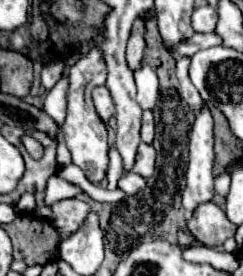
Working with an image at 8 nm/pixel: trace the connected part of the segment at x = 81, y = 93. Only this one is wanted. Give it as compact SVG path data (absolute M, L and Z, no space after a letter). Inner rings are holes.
M90 47L90 51L84 57L80 57L74 65L68 67L68 75L70 75L68 117L62 125L62 133L64 133L66 145L72 153L72 163L78 165L92 183L100 183L108 169L108 149L110 149L106 125L98 117L94 103L92 103L92 91L106 83L106 65L104 65L102 53L96 47Z

